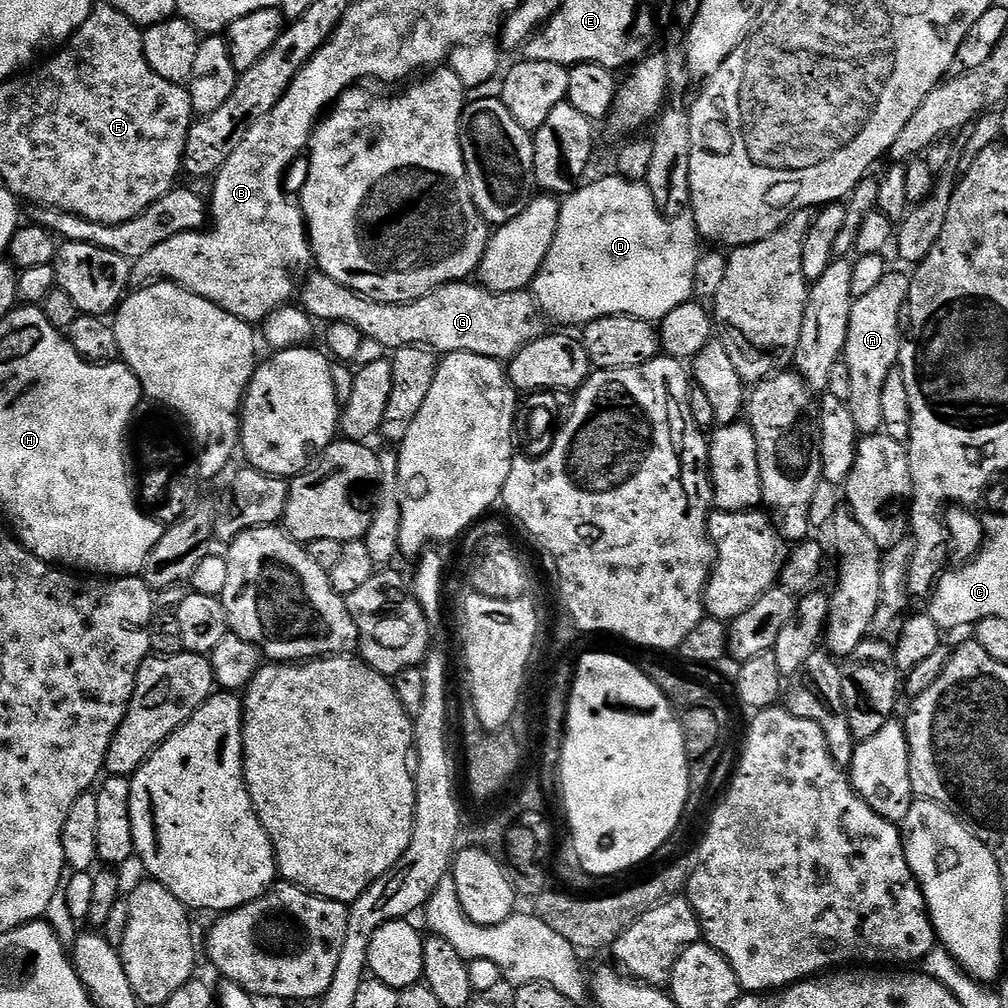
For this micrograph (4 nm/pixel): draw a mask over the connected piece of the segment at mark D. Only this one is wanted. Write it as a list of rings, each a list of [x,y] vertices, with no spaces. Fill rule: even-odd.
[[[613,174],[613,176],[604,176],[601,180],[594,181],[593,184],[588,183],[581,183],[575,192],[563,197],[560,207],[558,234],[554,236],[554,246],[550,248],[550,254],[546,256],[546,262],[542,264],[542,270],[538,270],[538,274],[532,279],[530,285],[532,295],[540,303],[540,308],[543,310],[545,317],[552,322],[557,320],[560,324],[583,326],[607,316],[633,316],[634,318],[642,318],[653,322],[664,320],[666,314],[670,314],[670,310],[674,310],[677,306],[682,306],[688,300],[693,299],[696,291],[694,270],[696,269],[696,261],[702,252],[702,247],[700,248],[702,237],[696,231],[694,218],[690,214],[671,218],[664,216],[658,210],[658,206],[654,202],[654,194],[650,194],[647,183],[639,180],[628,180],[622,175]]]

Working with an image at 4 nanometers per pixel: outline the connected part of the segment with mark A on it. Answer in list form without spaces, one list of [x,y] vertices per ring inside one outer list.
[[[889,271],[887,276],[870,290],[870,294],[855,297],[850,320],[850,330],[844,347],[843,363],[848,364],[848,388],[852,396],[847,397],[852,407],[854,422],[861,433],[876,434],[884,427],[882,412],[882,390],[892,372],[900,363],[902,343],[902,321],[906,316],[908,291],[912,286],[909,273]]]

